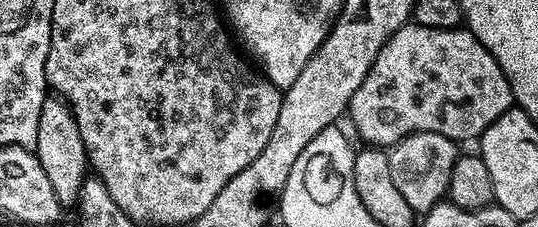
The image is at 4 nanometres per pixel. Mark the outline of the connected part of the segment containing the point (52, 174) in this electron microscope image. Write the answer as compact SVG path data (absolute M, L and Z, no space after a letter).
M48 95L45 103L41 103L41 119L37 119L37 143L33 152L45 170L49 183L53 183L53 195L57 195L60 206L74 206L89 175L89 162L71 106L58 95Z

